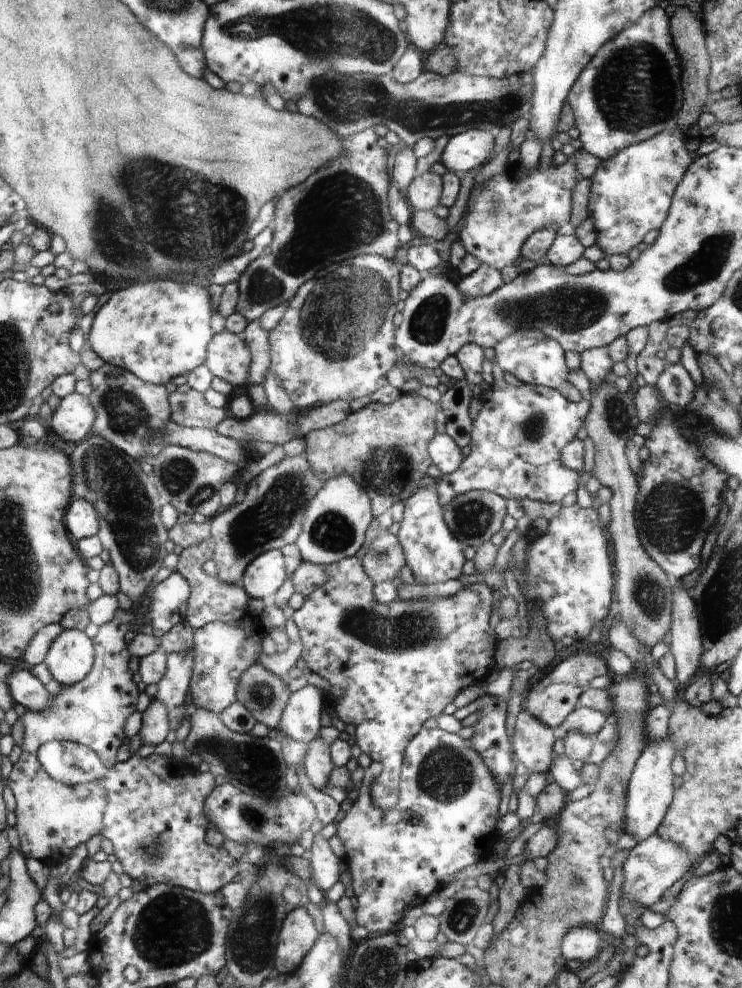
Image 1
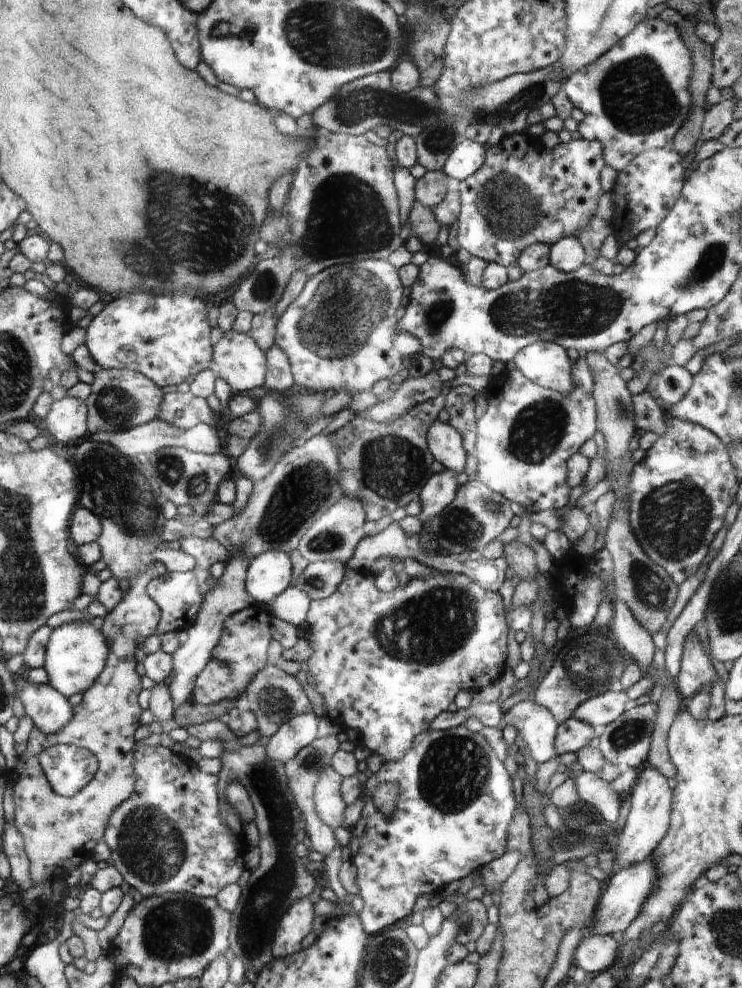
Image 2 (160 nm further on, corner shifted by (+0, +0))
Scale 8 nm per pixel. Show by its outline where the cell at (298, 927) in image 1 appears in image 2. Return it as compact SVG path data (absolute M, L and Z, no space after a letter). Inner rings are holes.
M301 898L300 901L294 902L289 912L281 917L276 940L273 942L274 958L286 958L296 954L300 950L304 936L310 934L312 922L314 922L314 912L310 898Z

